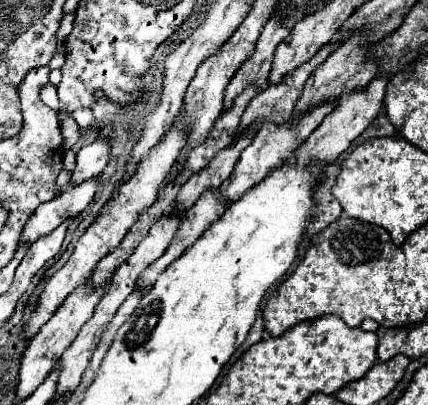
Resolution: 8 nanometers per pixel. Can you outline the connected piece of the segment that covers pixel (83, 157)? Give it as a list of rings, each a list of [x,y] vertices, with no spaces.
[[[97,136],[91,144],[83,146],[77,152],[77,168],[71,176],[71,184],[79,184],[91,176],[101,174],[109,162],[109,150],[111,150],[109,136]]]

